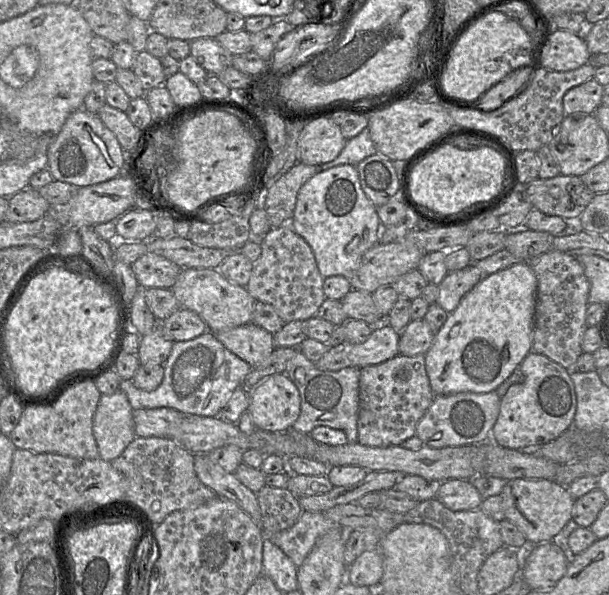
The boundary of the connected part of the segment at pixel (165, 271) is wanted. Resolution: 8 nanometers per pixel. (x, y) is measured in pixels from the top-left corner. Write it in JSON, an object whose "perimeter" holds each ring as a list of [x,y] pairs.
{"perimeter":[[[147,252],[131,265],[137,281],[144,288],[171,289],[182,268],[172,261]]]}

